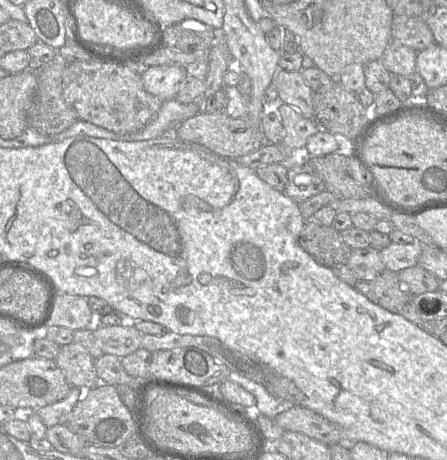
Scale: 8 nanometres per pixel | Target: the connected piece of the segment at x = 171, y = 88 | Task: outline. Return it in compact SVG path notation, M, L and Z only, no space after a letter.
M177 66L141 68L144 88L163 102L176 99L179 85L186 75L185 68Z

